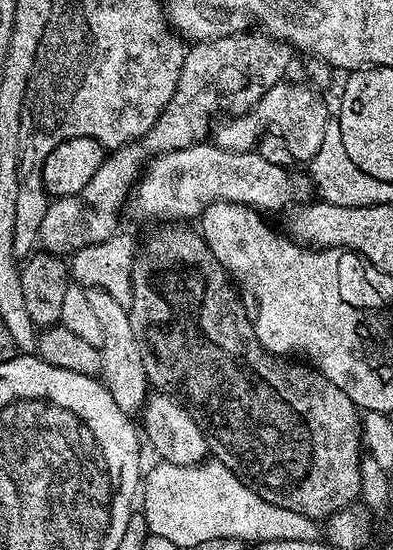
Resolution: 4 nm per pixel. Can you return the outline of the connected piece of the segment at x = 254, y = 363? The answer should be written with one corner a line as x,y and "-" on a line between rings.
165,223
149,237
149,242
143,245
143,251
138,252
133,259
133,303
128,306
131,319
131,331
135,331
137,346
143,359
145,374
150,386
156,392
167,393
176,397
185,409
199,423
209,442
210,454
223,464
242,481
253,487
260,487
268,491
264,494
267,503
275,503
275,507
287,507
287,511
299,511
299,515
307,515
314,519
328,519
333,513
341,509
348,509
361,496
361,480
359,479
359,463
363,456
363,442
361,440
362,410
357,408
351,399
347,399
344,391
339,391
331,379
314,369
308,363
294,363
292,360
279,357
276,353
268,353
259,343
253,330
251,319
241,302
241,295
237,292
225,268
211,255
205,238
196,228
188,229
185,223

